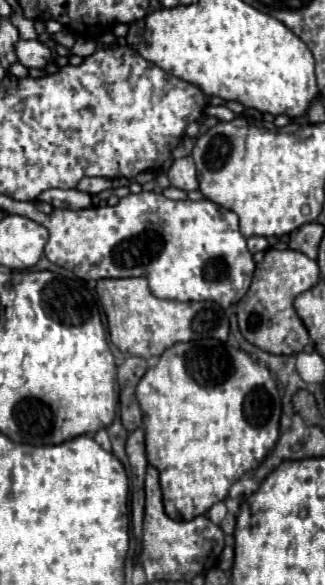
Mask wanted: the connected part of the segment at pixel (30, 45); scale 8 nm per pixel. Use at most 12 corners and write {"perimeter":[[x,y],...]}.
{"perimeter":[[40,41],[16,43],[16,57],[24,67],[42,69],[50,49]]}

